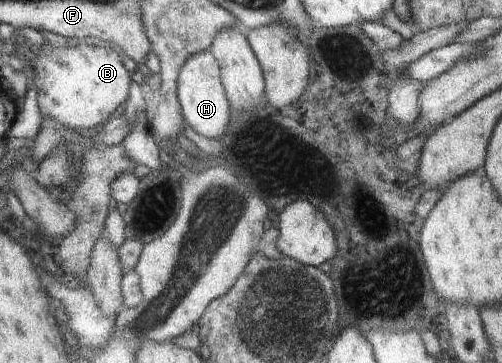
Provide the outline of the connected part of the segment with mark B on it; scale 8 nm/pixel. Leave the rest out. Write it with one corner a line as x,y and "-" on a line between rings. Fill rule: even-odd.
68,40
66,45
61,45
61,47
55,46
51,44
49,41
36,50
39,55
37,61
35,61
35,65
33,67
27,67
28,72
30,73
30,77
32,80
32,84
37,85
37,101
39,106
39,111
43,118
47,117
47,119
53,119
59,127
65,127
65,129
73,129
79,132
80,134
90,134
96,127
101,127
105,124
110,118
111,113
114,113
115,109
117,109
123,103
126,103
127,99
129,99
129,93
131,93
131,83
133,83
133,79
131,79
130,68
131,66
125,61
124,56
121,52
112,47
111,45
97,44
94,46
90,46
84,41
77,43
77,45
72,45

